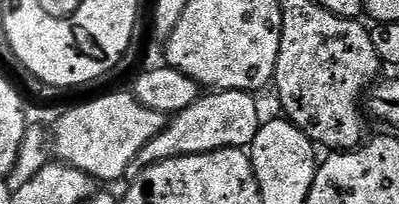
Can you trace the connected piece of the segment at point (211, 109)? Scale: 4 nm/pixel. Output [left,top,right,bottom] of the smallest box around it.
[127,91,262,177]

